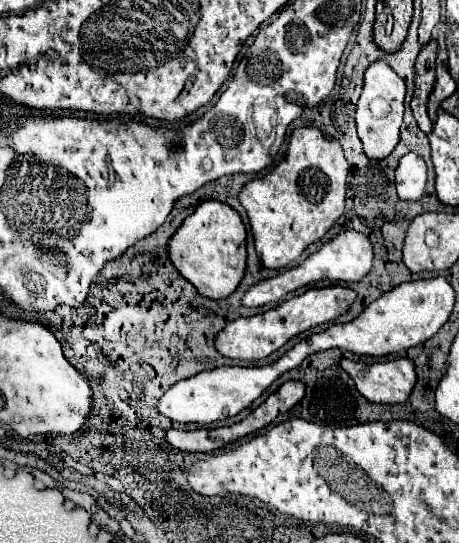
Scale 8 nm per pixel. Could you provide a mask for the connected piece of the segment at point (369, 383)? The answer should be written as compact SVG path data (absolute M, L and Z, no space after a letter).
M342 359L340 367L354 379L356 389L372 403L404 403L416 383L416 371L410 359L372 365Z

